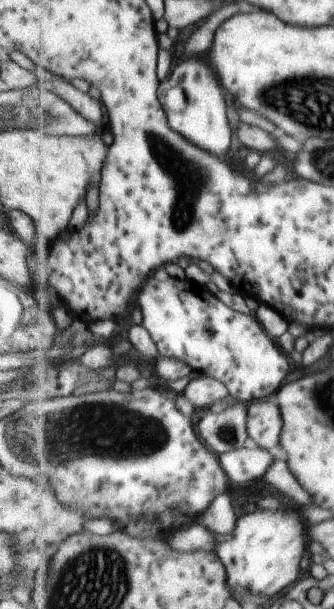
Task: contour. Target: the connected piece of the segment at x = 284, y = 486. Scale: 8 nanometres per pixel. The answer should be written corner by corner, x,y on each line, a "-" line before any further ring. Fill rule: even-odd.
276,460
264,481
269,482
282,497
289,498
289,500
295,498
297,502
311,502
311,504
303,505
317,506
317,502
311,500
313,498
311,492
299,482
285,460

